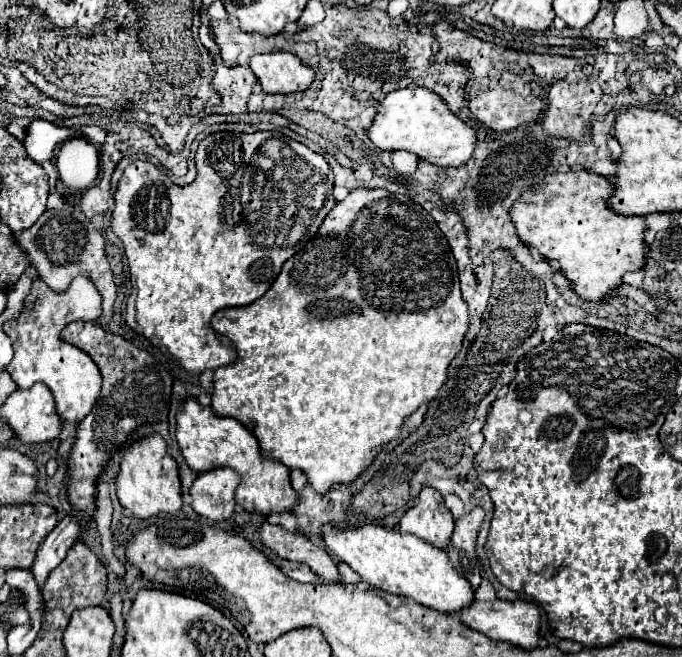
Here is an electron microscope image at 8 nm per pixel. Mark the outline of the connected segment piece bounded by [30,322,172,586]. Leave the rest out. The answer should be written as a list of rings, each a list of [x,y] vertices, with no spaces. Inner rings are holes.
[[[72,322],[68,324],[60,338],[64,342],[74,344],[76,348],[84,350],[100,368],[104,384],[102,396],[92,408],[92,412],[78,424],[76,442],[68,460],[68,502],[72,504],[70,522],[60,522],[42,542],[36,560],[32,564],[32,572],[36,576],[38,586],[44,586],[44,580],[56,564],[60,564],[72,544],[86,532],[86,524],[92,522],[96,510],[96,486],[98,476],[108,468],[112,454],[122,452],[128,438],[146,424],[156,424],[168,418],[170,410],[170,392],[172,392],[172,376],[144,350],[132,346],[118,334],[104,330],[98,322]]]

